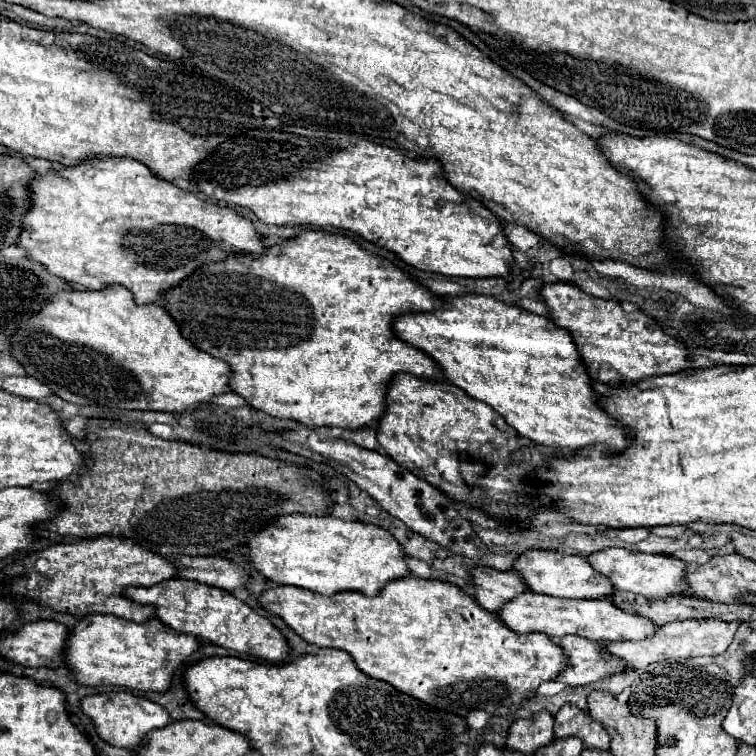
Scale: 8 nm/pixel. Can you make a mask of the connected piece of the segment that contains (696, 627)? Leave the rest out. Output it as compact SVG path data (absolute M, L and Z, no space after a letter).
M682 620L670 622L658 628L654 636L642 642L602 642L606 654L620 658L626 664L626 670L640 670L652 662L662 662L670 658L690 658L690 656L718 656L722 654L734 638L740 622L724 622L724 620Z

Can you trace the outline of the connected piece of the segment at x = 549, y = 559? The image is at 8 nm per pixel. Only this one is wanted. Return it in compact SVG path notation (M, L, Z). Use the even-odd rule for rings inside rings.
M526 550L514 560L514 570L526 582L530 592L548 594L558 598L608 598L612 592L612 584L606 576L592 570L586 558L556 554L548 550Z

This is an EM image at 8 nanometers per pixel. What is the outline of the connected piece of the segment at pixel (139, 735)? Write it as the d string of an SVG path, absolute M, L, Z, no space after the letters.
M104 692L104 694L92 694L82 698L80 702L82 712L92 720L96 734L112 744L112 746L120 746L120 748L128 748L134 750L144 736L154 730L154 728L164 728L166 724L170 724L170 716L166 712L166 708L142 698L142 696L134 696L130 692Z

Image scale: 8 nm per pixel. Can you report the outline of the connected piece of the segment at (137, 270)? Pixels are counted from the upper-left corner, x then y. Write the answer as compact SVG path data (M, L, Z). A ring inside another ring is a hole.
M94 156L88 160L82 160L82 164L76 166L62 166L60 170L50 170L46 174L36 174L30 184L28 184L28 192L30 192L30 210L26 212L26 216L22 218L22 232L18 236L16 246L24 248L28 252L28 260L42 264L50 274L70 282L72 286L78 288L88 288L88 290L100 290L106 284L122 284L126 286L132 294L134 300L138 304L150 304L150 302L160 302L164 290L180 284L186 276L190 276L196 268L200 268L204 262L216 262L216 260L226 260L232 252L250 252L250 254L262 254L264 252L264 244L260 242L260 234L254 230L252 222L248 218L242 218L240 214L236 214L232 208L222 208L216 204L210 204L202 198L198 198L192 192L180 190L174 184L158 178L156 174L150 172L150 168L142 166L140 162L134 162L130 158L114 158L114 156Z

